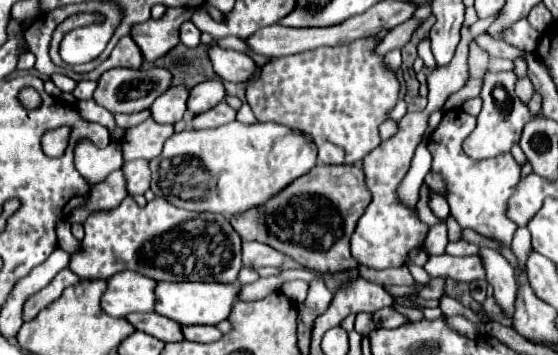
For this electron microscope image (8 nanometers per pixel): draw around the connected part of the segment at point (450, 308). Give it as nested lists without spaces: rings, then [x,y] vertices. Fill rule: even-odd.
[[[443,294],[443,296],[439,298],[439,308],[441,308],[441,312],[443,312],[443,314],[447,314],[447,316],[463,314],[463,316],[467,316],[469,320],[479,322],[479,318],[477,318],[469,308],[465,308],[457,298],[451,298],[451,296],[447,296],[447,294]]]

